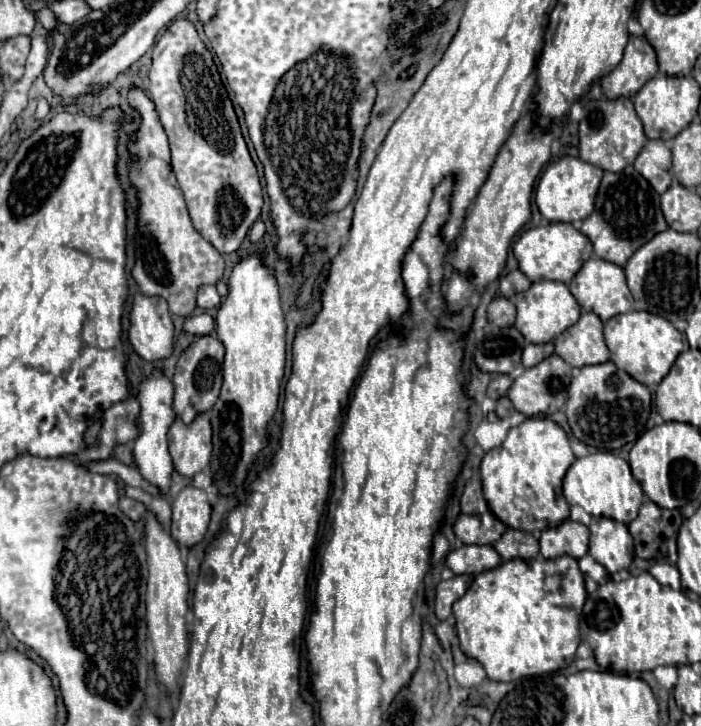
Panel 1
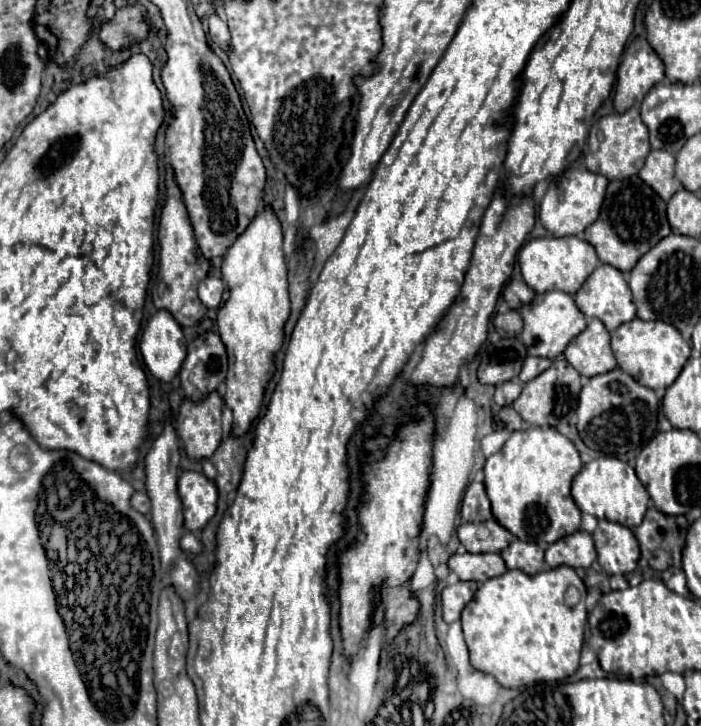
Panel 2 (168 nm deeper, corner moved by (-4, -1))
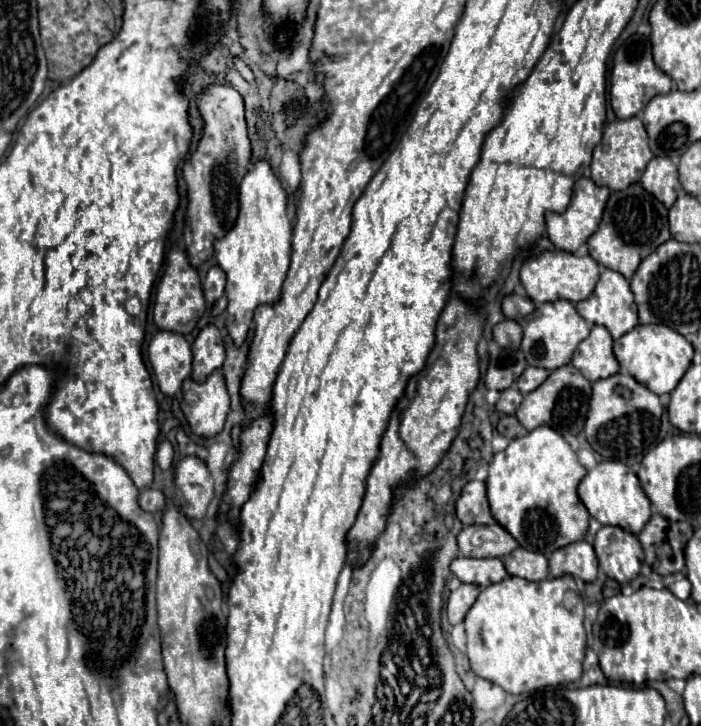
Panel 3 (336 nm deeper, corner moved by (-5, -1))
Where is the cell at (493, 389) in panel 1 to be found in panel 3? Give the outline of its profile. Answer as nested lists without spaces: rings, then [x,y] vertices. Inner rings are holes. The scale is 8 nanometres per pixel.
[[[512,385],[512,387],[508,387],[508,391],[502,391],[502,393],[500,393],[500,401],[496,403],[496,409],[498,409],[500,413],[512,415],[512,413],[518,409],[520,401],[522,401],[522,393]]]

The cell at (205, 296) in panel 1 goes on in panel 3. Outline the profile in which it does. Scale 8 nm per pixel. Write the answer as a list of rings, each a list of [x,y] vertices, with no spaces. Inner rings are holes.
[[[212,267],[206,275],[206,281],[204,281],[204,297],[208,303],[214,303],[216,299],[222,297],[224,293],[224,287],[226,287],[226,275],[220,267]]]

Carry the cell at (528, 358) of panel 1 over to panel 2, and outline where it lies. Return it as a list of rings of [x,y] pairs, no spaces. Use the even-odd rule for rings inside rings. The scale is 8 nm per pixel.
[[[527,357],[525,363],[523,363],[523,369],[521,369],[521,373],[519,373],[521,383],[527,383],[527,381],[535,379],[535,377],[541,375],[547,367],[551,367],[551,361],[549,361],[549,359],[543,359],[543,357]]]

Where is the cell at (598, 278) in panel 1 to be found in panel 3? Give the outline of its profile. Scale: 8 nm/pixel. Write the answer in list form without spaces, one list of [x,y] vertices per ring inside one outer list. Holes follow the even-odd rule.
[[[604,269],[596,289],[584,301],[576,303],[576,311],[590,325],[604,325],[614,339],[638,325],[638,313],[630,283],[618,271]]]

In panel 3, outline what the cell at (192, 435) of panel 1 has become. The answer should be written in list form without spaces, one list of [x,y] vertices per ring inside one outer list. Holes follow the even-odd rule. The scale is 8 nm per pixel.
[[[214,371],[204,383],[186,379],[182,385],[180,409],[186,415],[194,435],[218,435],[224,429],[224,421],[230,411],[230,399],[222,373]]]

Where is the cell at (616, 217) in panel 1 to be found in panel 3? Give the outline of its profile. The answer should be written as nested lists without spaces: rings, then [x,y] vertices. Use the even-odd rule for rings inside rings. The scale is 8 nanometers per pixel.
[[[634,183],[624,191],[610,193],[598,231],[588,239],[588,249],[600,265],[622,273],[630,281],[640,261],[668,239],[668,209],[654,195],[644,191],[640,183]]]

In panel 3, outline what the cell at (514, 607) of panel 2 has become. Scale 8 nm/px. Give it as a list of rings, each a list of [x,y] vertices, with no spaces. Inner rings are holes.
[[[508,575],[500,583],[488,585],[466,613],[464,625],[468,635],[470,667],[478,677],[488,679],[514,695],[538,687],[578,681],[582,675],[582,661],[586,651],[586,631],[583,622],[584,606],[576,591],[572,575],[548,577],[544,581],[526,581],[522,577]]]

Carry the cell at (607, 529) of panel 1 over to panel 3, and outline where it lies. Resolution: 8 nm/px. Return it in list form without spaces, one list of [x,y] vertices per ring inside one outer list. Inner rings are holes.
[[[604,525],[596,533],[594,551],[600,561],[600,569],[618,583],[632,581],[640,573],[642,547],[636,535],[622,527]]]

